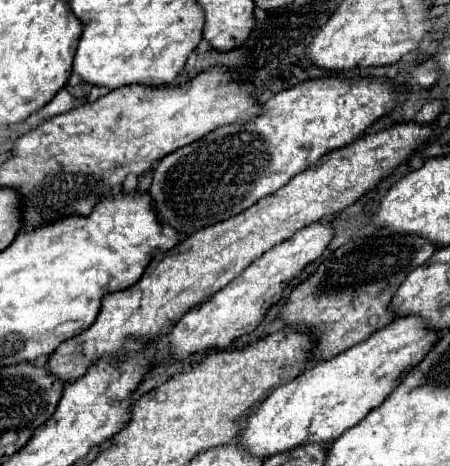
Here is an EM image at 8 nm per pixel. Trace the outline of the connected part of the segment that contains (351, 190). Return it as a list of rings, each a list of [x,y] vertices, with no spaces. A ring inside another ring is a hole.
[[[414,120],[394,124],[374,134],[364,134],[348,146],[328,152],[314,166],[294,176],[278,192],[262,198],[242,214],[188,236],[174,250],[156,256],[138,284],[122,292],[108,294],[102,302],[102,310],[96,322],[76,338],[62,342],[50,356],[48,370],[64,382],[74,382],[84,376],[100,356],[124,356],[122,348],[128,338],[140,338],[146,342],[166,332],[190,308],[222,290],[266,250],[292,238],[294,232],[302,230],[304,226],[320,222],[352,206],[360,196],[376,188],[386,176],[390,176],[396,166],[406,162],[412,152],[432,136],[434,124],[422,126]]]

